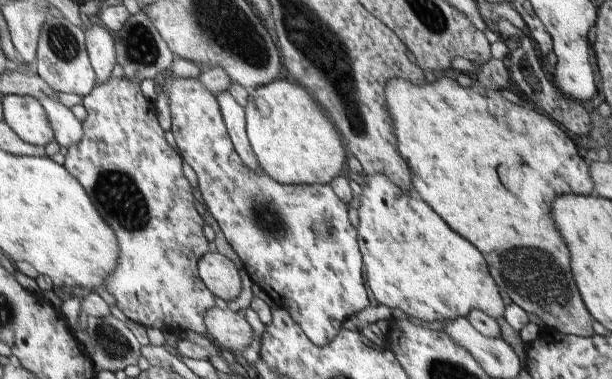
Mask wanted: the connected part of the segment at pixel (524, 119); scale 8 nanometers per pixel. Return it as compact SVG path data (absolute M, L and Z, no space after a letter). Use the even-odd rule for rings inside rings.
M440 73L436 82L425 85L416 85L411 81L405 79L393 79L388 82L388 86L385 87L385 94L387 96L387 103L389 107L390 115L393 119L394 128L396 129L396 137L398 142L398 148L400 149L401 156L408 161L409 168L412 169L412 186L414 193L423 199L455 232L459 233L465 240L468 240L481 254L485 257L488 264L489 272L493 277L493 280L497 283L497 286L503 292L507 292L512 302L517 304L528 312L529 314L535 314L539 316L544 322L544 330L549 330L557 333L558 335L579 335L579 336L593 336L593 318L579 292L577 292L577 284L573 284L573 274L571 274L571 260L569 260L569 250L567 250L567 244L561 240L561 233L558 233L557 225L554 223L553 215L550 214L550 208L553 201L561 195L593 195L594 192L594 180L590 175L590 168L585 162L584 153L573 143L571 136L563 130L559 124L553 119L549 118L545 113L537 110L535 106L527 104L520 106L505 99L499 91L486 89L474 80L472 86L463 88L460 86L455 78L451 78L447 73ZM499 164L507 164L507 166L515 166L515 164L527 164L539 172L545 172L545 186L547 190L537 190L535 192L535 204L521 204L521 200L517 196L513 196L509 190L505 192L505 186L501 184L499 180Z

